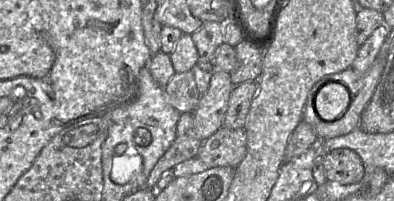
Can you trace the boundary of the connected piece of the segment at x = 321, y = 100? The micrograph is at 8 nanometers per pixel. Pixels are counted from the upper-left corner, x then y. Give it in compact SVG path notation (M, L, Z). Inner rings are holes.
M331 83L322 87L315 98L317 113L325 121L334 121L340 118L349 104L349 92L340 83Z

